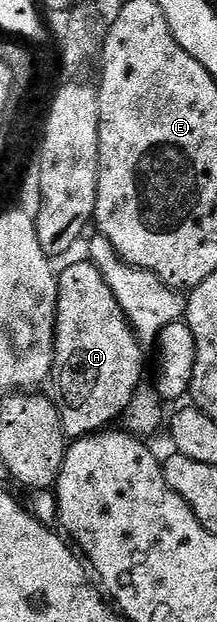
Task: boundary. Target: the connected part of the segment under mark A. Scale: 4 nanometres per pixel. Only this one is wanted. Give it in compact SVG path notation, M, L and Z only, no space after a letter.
M82 260L73 262L65 271L60 271L57 279L57 323L51 382L52 385L57 385L55 401L57 410L61 413L61 428L66 439L76 440L86 434L96 434L124 415L143 382L141 353L143 347L137 340L137 334L125 319L111 288L107 288L107 280L103 280L99 268L88 260Z

